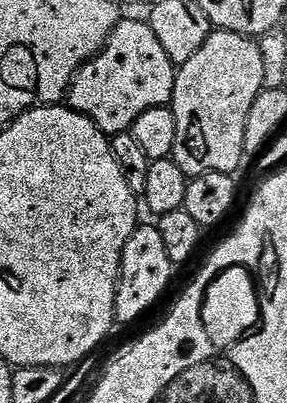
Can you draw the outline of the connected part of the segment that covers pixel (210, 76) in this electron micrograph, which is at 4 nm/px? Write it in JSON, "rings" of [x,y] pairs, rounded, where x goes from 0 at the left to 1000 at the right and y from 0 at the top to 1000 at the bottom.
{"rings":[[[770,72],[735,74],[732,89],[711,102],[711,112],[697,112],[697,122],[683,122],[683,132],[669,132],[669,141],[641,159],[617,169],[606,189],[606,241],[599,263],[606,268],[606,288],[613,290],[613,360],[606,362],[606,382],[599,387],[610,404],[627,409],[627,419],[655,439],[679,434],[707,434],[711,429],[780,429],[784,434],[815,434],[826,414],[850,402],[850,320],[864,310],[864,270],[878,270],[878,251],[892,251],[892,241],[927,216],[920,201],[920,141],[906,136],[906,122],[895,104],[875,89],[840,87],[819,77],[780,77]]]}

